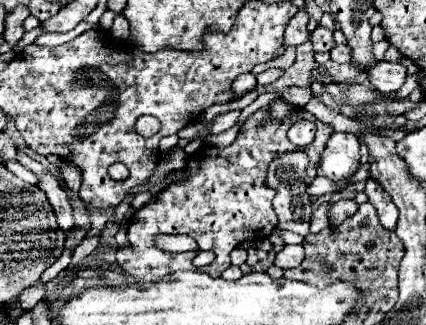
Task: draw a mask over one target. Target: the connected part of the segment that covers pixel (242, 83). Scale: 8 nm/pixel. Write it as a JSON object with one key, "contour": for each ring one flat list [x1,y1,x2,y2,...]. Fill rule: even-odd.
{"contour":[[242,74,242,76,238,76,236,80,234,80,234,84,232,84,232,96,234,96,234,100,238,100,238,98,242,98,246,92,250,92,250,90,254,90,256,88,256,78,254,78,254,74]]}

